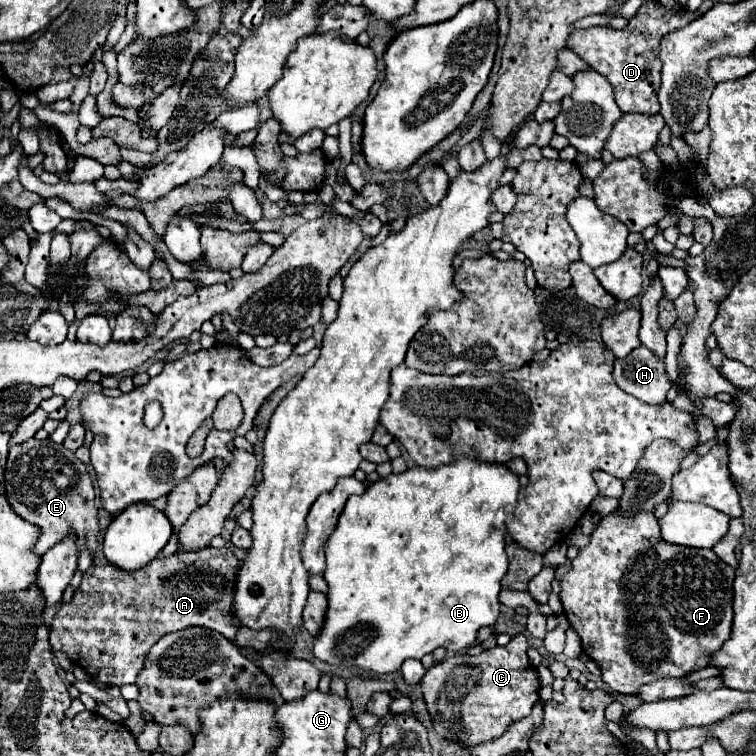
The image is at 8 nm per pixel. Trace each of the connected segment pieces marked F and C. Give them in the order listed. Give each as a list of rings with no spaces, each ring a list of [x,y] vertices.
[[[616,512],[604,516],[590,536],[590,544],[580,550],[580,554],[572,560],[572,570],[566,572],[566,576],[560,580],[562,590],[560,598],[564,604],[564,614],[570,622],[570,626],[578,632],[582,640],[582,650],[600,666],[602,670],[602,680],[612,692],[620,694],[638,694],[638,688],[644,684],[658,680],[658,678],[682,678],[688,676],[690,672],[702,670],[710,666],[712,654],[722,648],[722,644],[730,638],[732,632],[732,582],[734,582],[734,568],[722,562],[712,550],[702,550],[702,548],[678,548],[674,544],[666,544],[662,540],[662,532],[658,528],[658,520],[652,512],[642,512],[638,516],[618,516]]]
[[[516,634],[506,646],[488,648],[478,656],[458,654],[428,668],[422,694],[436,734],[472,748],[500,738],[512,722],[528,716],[540,700],[540,680],[526,652],[528,638]]]

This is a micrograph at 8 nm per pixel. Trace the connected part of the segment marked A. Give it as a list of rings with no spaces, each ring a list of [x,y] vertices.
[[[202,548],[198,552],[174,554],[168,558],[156,558],[138,572],[122,572],[122,568],[92,566],[78,590],[74,592],[72,602],[62,604],[52,620],[52,650],[62,650],[68,658],[82,666],[96,682],[106,686],[134,684],[138,672],[142,672],[144,658],[148,650],[168,632],[182,630],[188,626],[204,626],[224,634],[228,640],[236,640],[238,624],[232,614],[236,576],[240,572],[238,558],[228,548]]]

